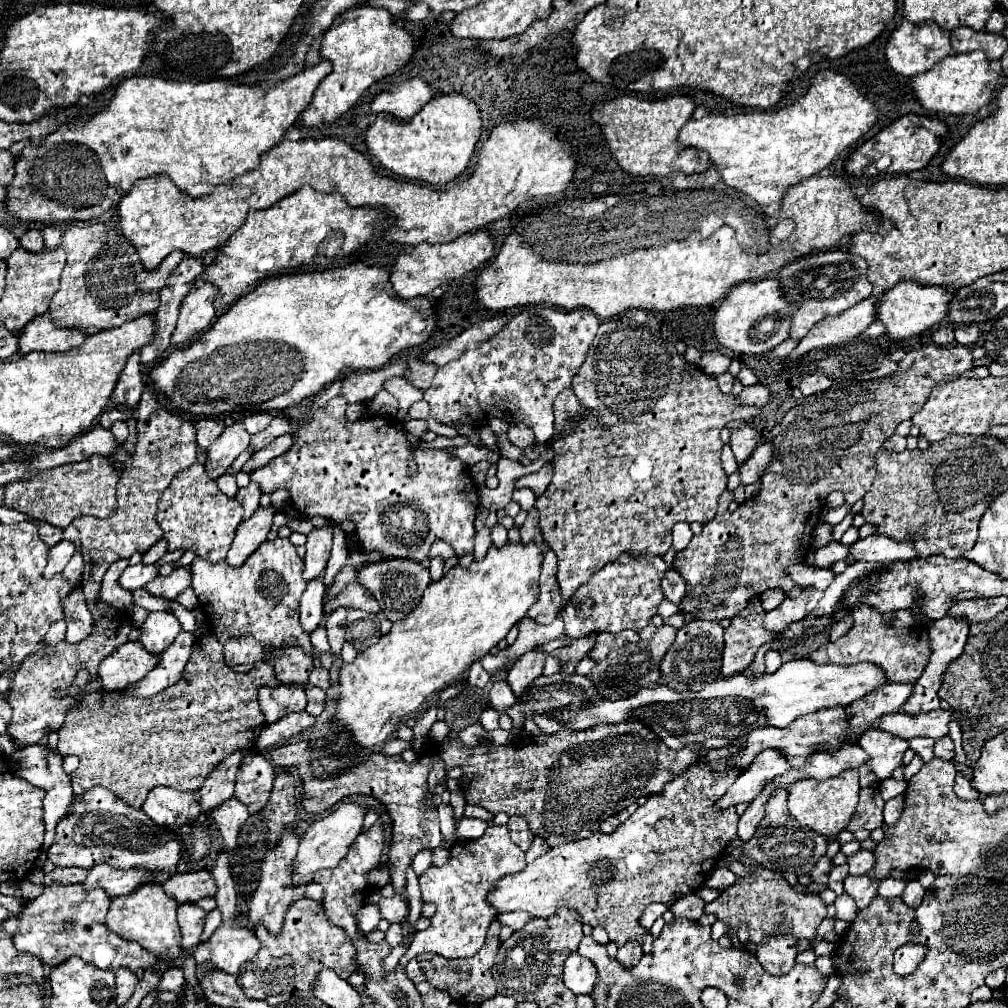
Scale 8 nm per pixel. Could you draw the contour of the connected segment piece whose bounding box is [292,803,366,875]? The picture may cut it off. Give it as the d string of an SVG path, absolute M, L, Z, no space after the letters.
M342 803L338 805L338 809L326 817L322 817L320 821L314 821L302 835L300 839L300 847L298 847L298 855L292 861L292 871L298 875L310 875L314 871L320 869L330 869L334 865L338 865L340 859L344 859L344 855L348 853L350 845L354 843L354 839L360 835L360 827L362 827L362 819L366 815L366 809L356 805L356 803Z

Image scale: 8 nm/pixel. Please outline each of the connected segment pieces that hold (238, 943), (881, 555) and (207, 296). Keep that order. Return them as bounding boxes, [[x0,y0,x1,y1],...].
[[194,853,260,975],[850,533,918,565],[172,283,216,347]]

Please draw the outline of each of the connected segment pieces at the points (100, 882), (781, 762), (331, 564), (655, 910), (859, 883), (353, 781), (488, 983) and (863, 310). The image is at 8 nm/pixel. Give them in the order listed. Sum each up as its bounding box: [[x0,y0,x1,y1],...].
[[84,865,158,897],[716,749,792,807],[324,525,349,589],[640,903,668,929],[844,875,878,909],[270,739,456,895],[416,921,502,1005],[790,295,880,359]]

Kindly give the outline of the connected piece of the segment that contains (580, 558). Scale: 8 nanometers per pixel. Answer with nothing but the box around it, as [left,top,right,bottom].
[536,311,762,601]

